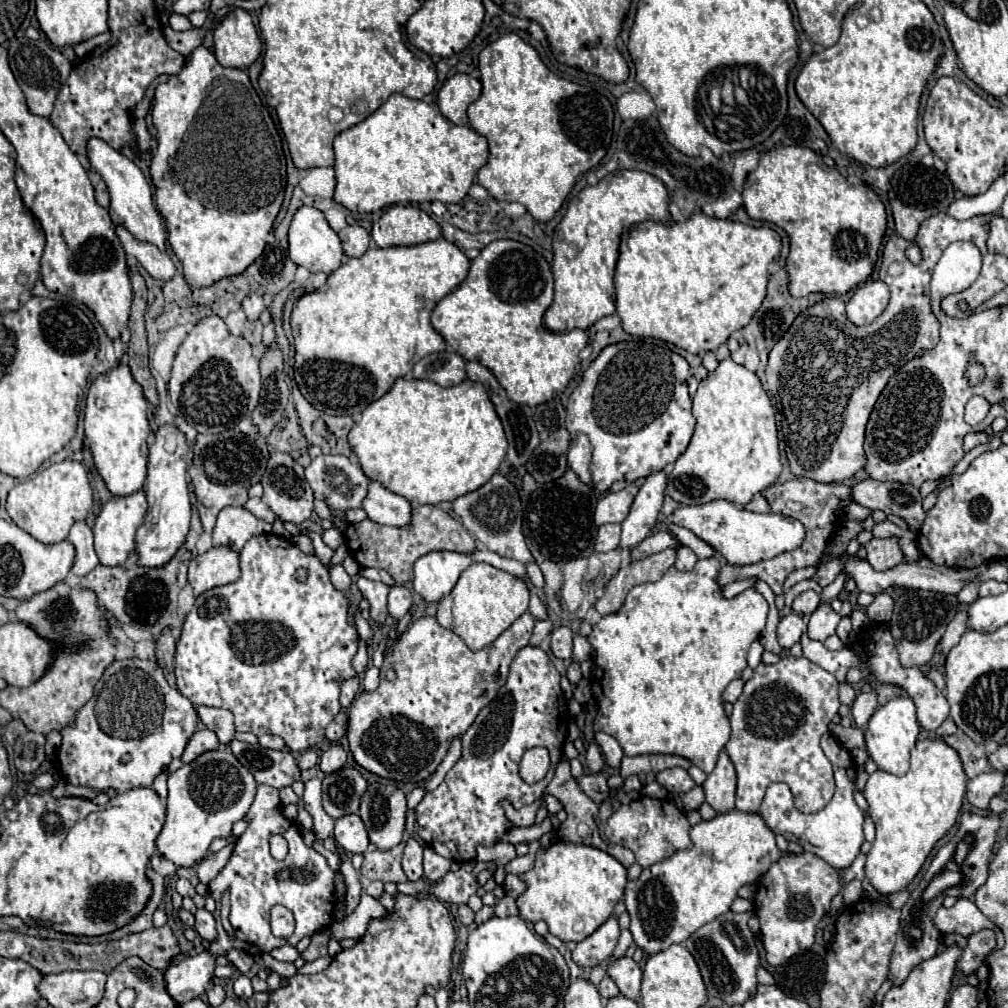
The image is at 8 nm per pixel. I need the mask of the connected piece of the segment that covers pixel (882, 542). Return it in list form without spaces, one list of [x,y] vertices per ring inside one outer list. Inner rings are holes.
[[[871,539],[865,549],[867,561],[875,571],[889,571],[903,563],[903,553],[895,539]]]

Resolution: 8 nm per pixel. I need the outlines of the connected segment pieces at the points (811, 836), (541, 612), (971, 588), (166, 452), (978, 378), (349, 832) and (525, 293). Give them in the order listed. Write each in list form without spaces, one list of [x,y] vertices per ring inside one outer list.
[[[823,735],[821,737],[821,749],[823,749],[825,757],[831,761],[833,771],[835,771],[835,795],[833,795],[833,799],[821,811],[805,815],[805,813],[797,811],[791,789],[785,783],[771,783],[767,787],[767,793],[765,793],[759,815],[763,817],[763,821],[767,823],[767,827],[773,833],[783,835],[787,841],[797,841],[797,843],[815,847],[815,855],[819,855],[831,867],[845,869],[855,861],[855,857],[859,855],[861,843],[865,841],[861,809],[853,801],[855,763],[853,763],[849,751],[843,749],[841,743],[837,743],[837,739],[833,735]]]
[[[531,593],[531,603],[529,603],[529,613],[535,617],[535,619],[539,619],[539,621],[543,621],[543,619],[547,619],[547,607],[545,607],[545,603],[541,601],[541,597],[537,595],[537,593]]]
[[[969,583],[969,585],[965,585],[965,587],[959,591],[959,595],[957,595],[959,603],[963,603],[963,605],[973,603],[973,601],[977,599],[977,589],[979,589],[979,583]]]
[[[163,425],[155,433],[155,443],[149,449],[149,473],[145,481],[145,493],[149,501],[149,509],[145,515],[145,523],[137,529],[137,565],[141,567],[165,567],[179,547],[185,543],[189,533],[189,519],[191,519],[191,499],[189,499],[189,485],[187,485],[187,441],[185,435],[171,427]]]
[[[971,363],[967,369],[967,381],[969,385],[979,385],[985,379],[985,369],[981,363]]]
[[[343,815],[335,821],[335,841],[347,853],[365,853],[369,847],[369,835],[359,815]]]
[[[497,239],[471,261],[467,279],[435,305],[431,323],[445,337],[447,345],[465,361],[479,361],[489,367],[513,403],[533,407],[559,397],[567,389],[581,361],[579,353],[589,343],[589,335],[581,329],[553,333],[543,327],[543,315],[553,303],[553,293],[551,265],[541,253],[519,241]]]

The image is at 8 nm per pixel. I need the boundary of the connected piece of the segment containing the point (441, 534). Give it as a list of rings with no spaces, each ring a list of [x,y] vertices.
[[[417,505],[413,507],[411,521],[405,527],[389,527],[379,525],[369,519],[359,523],[349,523],[343,531],[345,543],[353,559],[361,567],[381,567],[393,575],[397,585],[405,585],[413,579],[413,563],[431,551],[457,551],[457,553],[471,553],[475,549],[475,541],[469,531],[455,521],[447,511],[435,505]]]

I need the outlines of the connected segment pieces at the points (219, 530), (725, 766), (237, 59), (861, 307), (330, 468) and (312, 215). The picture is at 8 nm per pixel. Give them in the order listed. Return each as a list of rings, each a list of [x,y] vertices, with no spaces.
[[[225,507],[213,529],[213,545],[225,545],[235,551],[241,551],[243,545],[261,533],[271,533],[271,525],[257,519],[245,507]]]
[[[721,751],[719,761],[715,771],[707,777],[703,783],[707,803],[717,811],[717,813],[727,813],[735,805],[735,787],[737,787],[737,775],[735,767],[725,751]]]
[[[245,9],[231,11],[213,31],[215,57],[223,67],[249,69],[261,55],[261,39]]]
[[[867,281],[857,287],[847,303],[847,319],[853,325],[873,323],[889,303],[889,289],[883,281]]]
[[[345,455],[315,457],[305,469],[305,479],[311,485],[315,499],[323,499],[329,507],[339,511],[361,507],[369,483],[363,469]]]
[[[301,207],[297,211],[297,215],[293,217],[291,227],[289,227],[289,257],[293,259],[293,263],[301,265],[301,267],[307,267],[311,273],[315,273],[315,271],[333,273],[343,265],[341,263],[343,255],[345,255],[345,251],[343,251],[341,239],[329,227],[323,213],[315,207]]]

